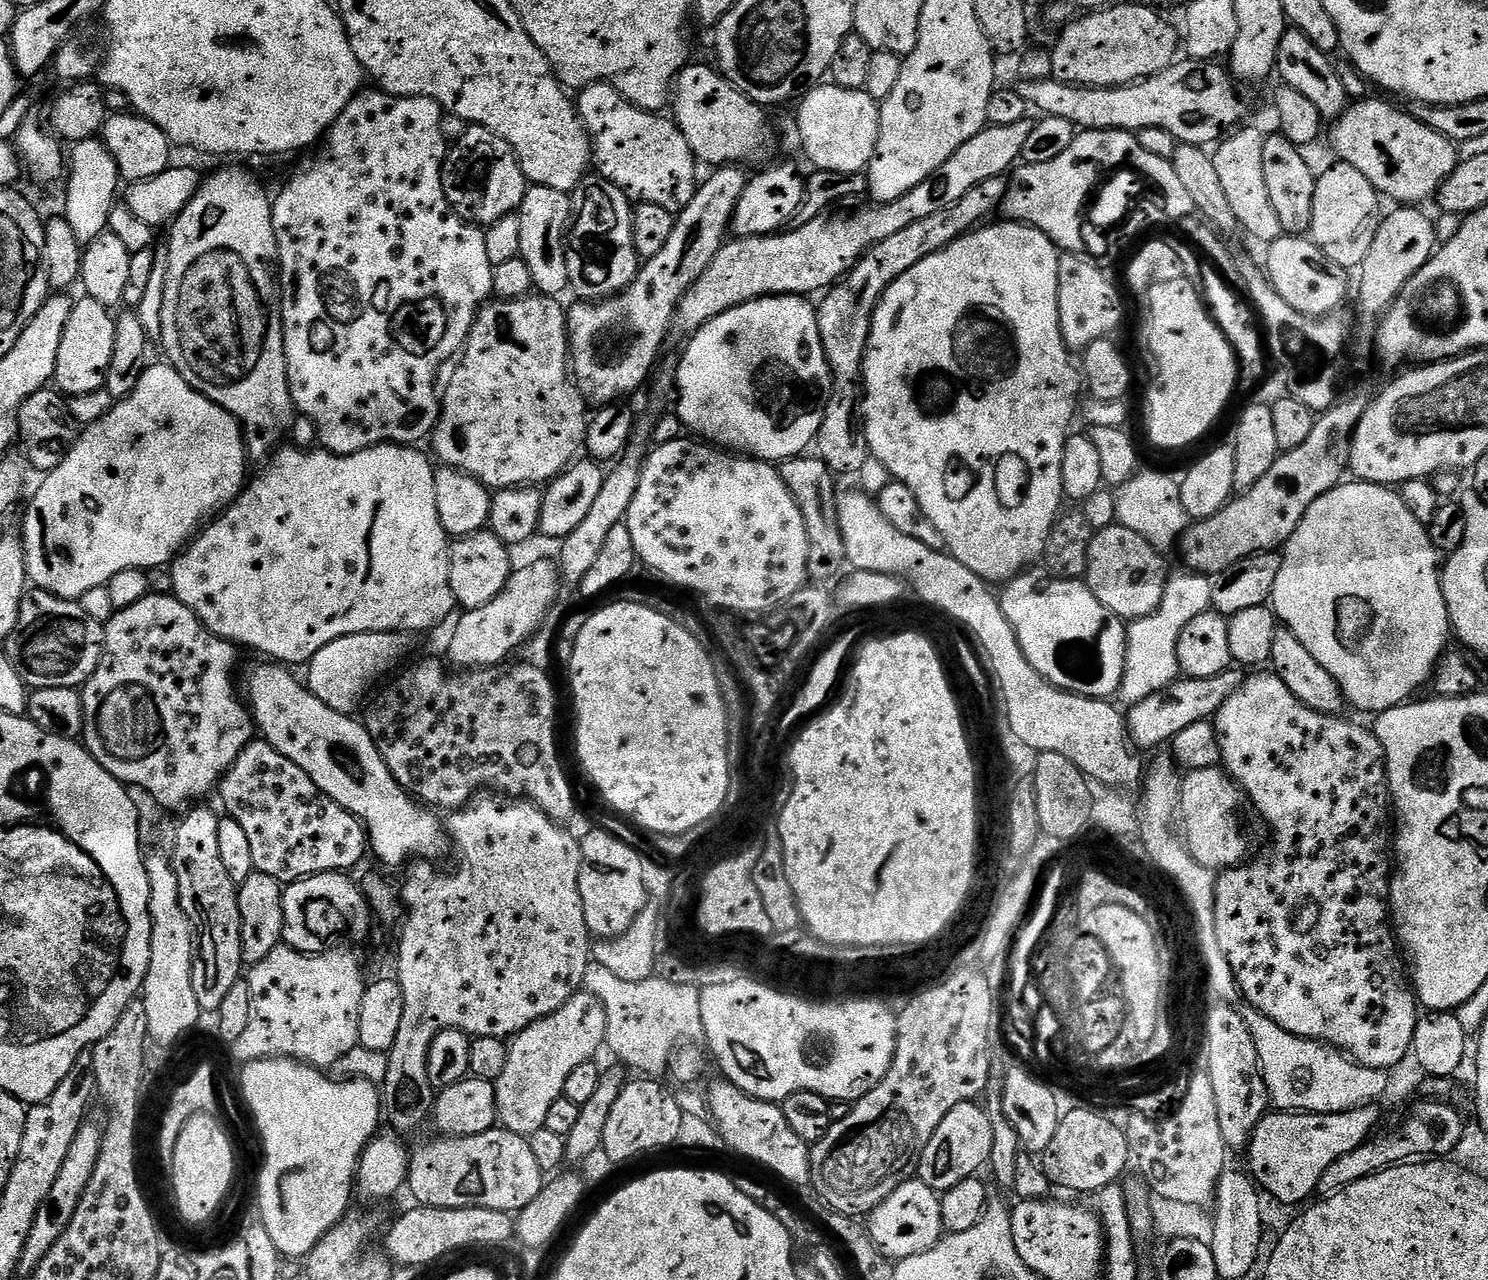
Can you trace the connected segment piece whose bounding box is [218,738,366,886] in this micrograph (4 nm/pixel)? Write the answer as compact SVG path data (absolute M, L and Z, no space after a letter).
M254 738L228 767L228 773L218 785L218 797L224 803L227 819L238 822L246 833L252 848L257 872L268 874L280 885L287 886L296 880L316 876L320 872L352 870L366 856L366 830L357 817L338 806L326 793L319 792L314 782L290 758L278 754L263 738Z

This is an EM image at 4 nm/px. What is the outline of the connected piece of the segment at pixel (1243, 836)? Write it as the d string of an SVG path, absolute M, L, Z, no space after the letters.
M1223 767L1188 772L1180 782L1178 824L1184 845L1202 866L1213 870L1238 868L1249 859L1248 836L1240 821L1242 789Z

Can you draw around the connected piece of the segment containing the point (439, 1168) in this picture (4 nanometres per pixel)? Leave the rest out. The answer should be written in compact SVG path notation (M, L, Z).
M497 1126L486 1130L486 1134L474 1134L473 1136L450 1136L447 1138L435 1138L429 1144L424 1144L420 1149L411 1153L408 1162L408 1182L407 1191L412 1191L412 1196L417 1205L438 1208L466 1208L466 1207L482 1207L483 1210L496 1210L507 1212L509 1214L519 1214L526 1206L530 1206L530 1202L534 1202L534 1198L538 1198L538 1194L544 1188L546 1183L546 1174L538 1166L538 1162L534 1158L534 1153L530 1150L530 1142L528 1137L519 1136L513 1132L508 1132L503 1126Z

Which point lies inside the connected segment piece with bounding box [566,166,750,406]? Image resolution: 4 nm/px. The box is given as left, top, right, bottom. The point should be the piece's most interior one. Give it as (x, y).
(613, 344)

